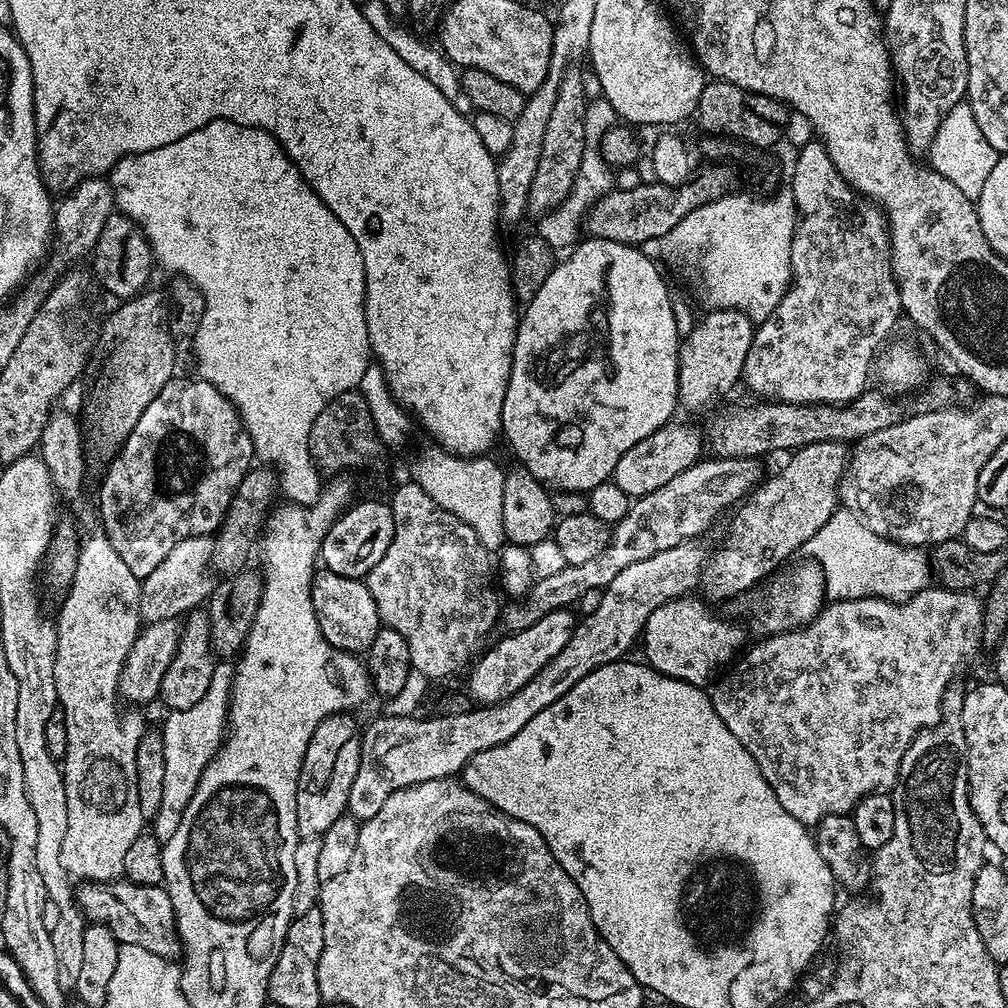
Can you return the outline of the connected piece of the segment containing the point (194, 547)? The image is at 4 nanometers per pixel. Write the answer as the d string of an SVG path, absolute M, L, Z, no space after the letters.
M211 535L186 538L162 558L154 574L143 577L140 586L140 618L145 625L176 620L199 609L208 600L214 587Z

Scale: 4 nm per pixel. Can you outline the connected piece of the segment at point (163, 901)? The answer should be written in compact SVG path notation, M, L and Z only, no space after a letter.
M121 878L111 882L81 883L75 889L75 894L76 904L85 921L106 926L121 944L140 946L144 951L169 961L175 961L181 955L182 945L176 929L176 915L167 888L136 885Z

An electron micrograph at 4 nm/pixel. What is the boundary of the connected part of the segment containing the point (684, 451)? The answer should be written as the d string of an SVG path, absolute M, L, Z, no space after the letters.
M669 422L662 425L654 434L642 438L638 446L626 450L622 458L618 458L618 466L614 466L610 480L624 490L631 498L650 494L650 490L658 490L658 486L666 486L674 474L682 474L682 470L695 464L702 456L702 432L698 427L691 428L688 424Z

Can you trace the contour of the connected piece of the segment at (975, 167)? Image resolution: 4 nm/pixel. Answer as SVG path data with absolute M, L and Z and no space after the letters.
M968 102L956 104L954 110L950 110L938 128L930 155L931 167L950 178L974 202L980 199L982 186L986 186L986 178L990 178L990 170L994 170L1001 158L1001 153L996 152L994 146L986 140L986 134L982 134L982 126L978 124L975 111Z

